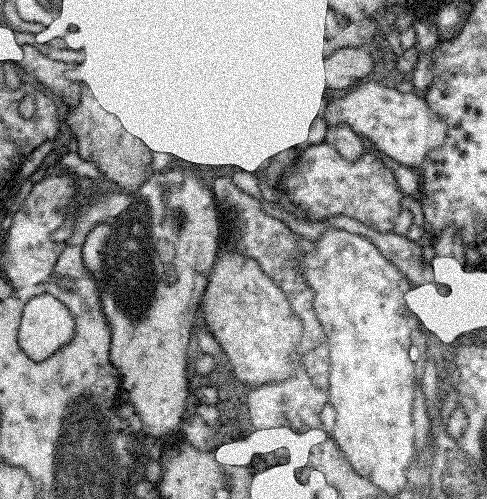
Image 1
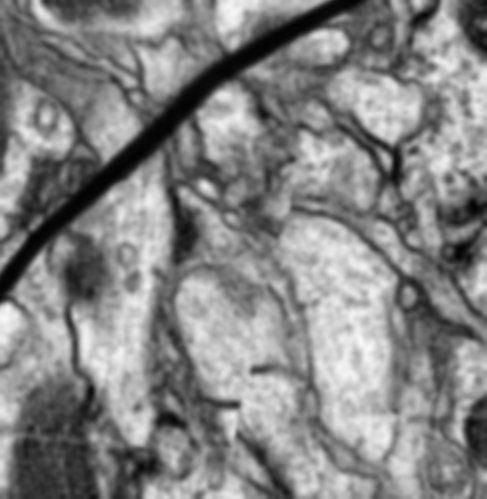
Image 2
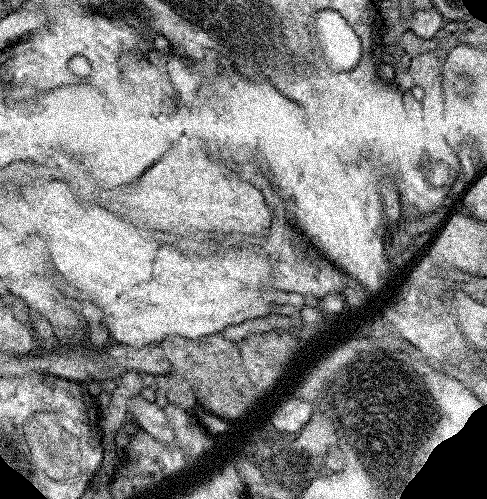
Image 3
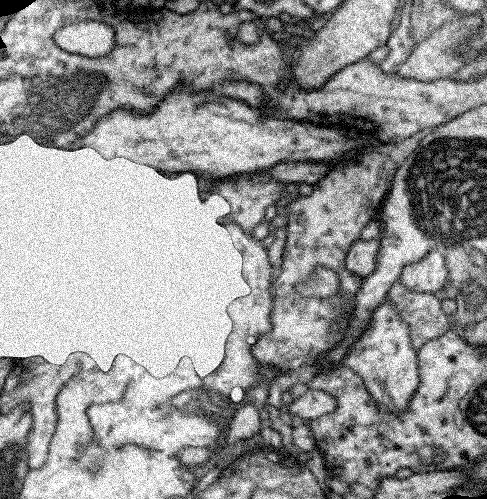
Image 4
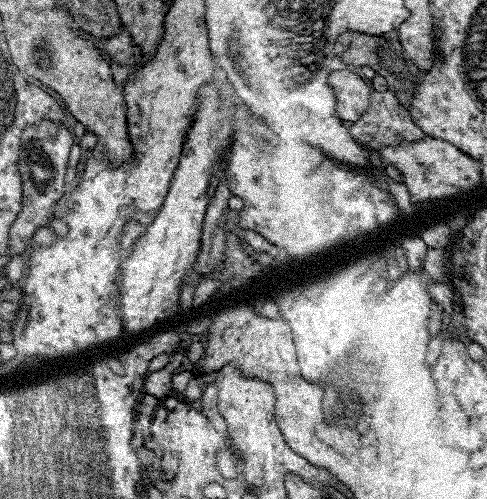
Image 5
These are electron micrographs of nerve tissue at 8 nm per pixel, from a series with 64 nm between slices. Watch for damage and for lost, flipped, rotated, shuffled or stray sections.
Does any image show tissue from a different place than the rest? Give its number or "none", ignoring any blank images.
none

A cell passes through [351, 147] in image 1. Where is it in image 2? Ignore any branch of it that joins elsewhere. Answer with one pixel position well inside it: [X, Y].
[314, 115]

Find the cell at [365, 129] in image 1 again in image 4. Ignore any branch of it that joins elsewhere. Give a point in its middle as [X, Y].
[385, 359]

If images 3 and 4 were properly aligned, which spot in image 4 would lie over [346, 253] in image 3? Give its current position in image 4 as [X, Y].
[259, 156]

